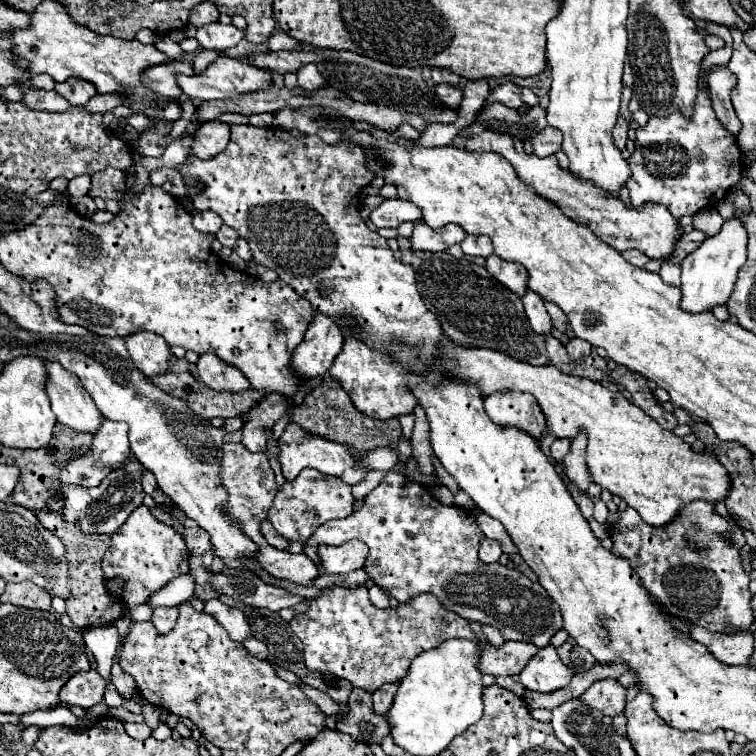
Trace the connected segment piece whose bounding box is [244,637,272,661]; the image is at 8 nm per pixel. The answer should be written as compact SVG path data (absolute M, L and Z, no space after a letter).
M248 637L248 639L244 641L244 647L248 649L248 653L252 653L252 655L256 655L256 657L260 657L260 659L272 661L272 657L270 657L270 653L268 653L268 649L266 649L266 645L262 643L262 641L258 641L258 639L254 639L254 637Z

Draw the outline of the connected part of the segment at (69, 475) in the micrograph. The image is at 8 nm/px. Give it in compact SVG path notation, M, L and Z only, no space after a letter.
M104 421L92 441L90 451L84 457L74 457L72 461L68 461L70 465L60 471L60 487L70 483L82 487L96 487L114 467L122 465L128 455L128 425Z

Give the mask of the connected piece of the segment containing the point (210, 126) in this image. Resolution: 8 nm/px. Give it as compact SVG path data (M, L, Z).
M208 121L202 125L192 139L192 155L200 159L210 159L224 151L230 141L230 127L222 121Z

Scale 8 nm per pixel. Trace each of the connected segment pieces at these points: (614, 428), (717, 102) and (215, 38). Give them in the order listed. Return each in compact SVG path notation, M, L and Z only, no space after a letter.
M444 341L440 361L428 365L418 363L416 351L406 347L392 347L390 353L400 357L402 363L412 365L416 371L426 373L432 381L436 381L442 373L452 373L462 381L478 383L482 395L492 395L504 389L534 395L546 415L550 431L556 437L572 439L578 429L586 429L586 463L590 467L592 481L602 489L620 495L624 503L636 509L652 527L672 523L680 511L696 499L716 505L728 497L728 487L732 489L732 477L728 477L728 471L720 465L720 461L716 461L716 457L712 457L712 453L692 451L682 437L662 429L650 415L628 403L622 393L612 393L596 381L564 375L554 365L534 367L492 349L466 349L452 341Z
M720 65L716 67L710 75L708 75L708 89L712 95L712 107L716 111L716 117L720 119L720 123L732 133L736 135L740 131L740 119L734 113L732 101L730 101L730 91L736 85L736 77L730 73L728 67Z
M218 21L198 27L198 33L196 33L200 47L202 49L214 49L214 51L230 49L244 37L246 37L244 29L238 29L234 25L224 25Z

